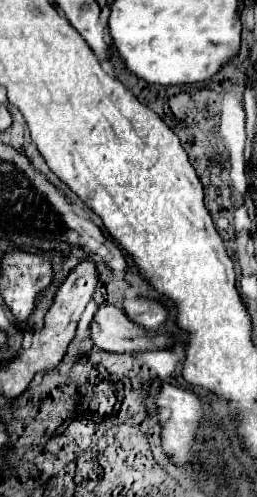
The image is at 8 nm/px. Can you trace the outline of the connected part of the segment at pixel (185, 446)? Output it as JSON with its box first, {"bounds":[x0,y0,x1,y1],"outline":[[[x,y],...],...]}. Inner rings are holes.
{"bounds":[157,385,202,465],"outline":[[[163,385],[157,405],[171,407],[171,417],[163,423],[163,449],[173,457],[177,465],[185,465],[191,451],[194,451],[196,434],[201,422],[202,400],[186,389]]]}

